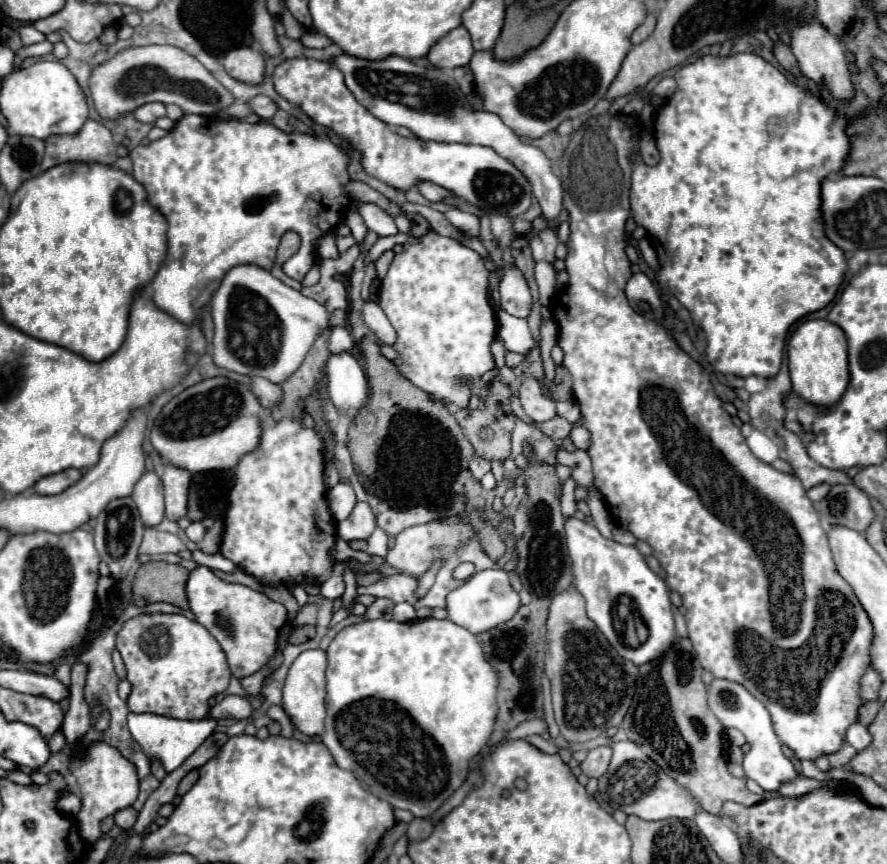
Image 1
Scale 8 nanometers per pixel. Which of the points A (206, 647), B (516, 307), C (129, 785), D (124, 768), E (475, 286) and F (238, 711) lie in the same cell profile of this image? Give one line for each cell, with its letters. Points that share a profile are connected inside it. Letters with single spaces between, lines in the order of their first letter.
A
B
C D
E
F

